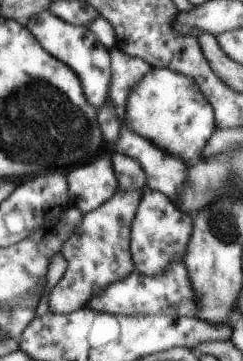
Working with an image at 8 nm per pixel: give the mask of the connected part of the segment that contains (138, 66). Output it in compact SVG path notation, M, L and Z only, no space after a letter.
M113 47L109 50L112 79L108 90L108 98L114 109L119 110L123 118L127 100L127 92L152 66L142 58L132 57L122 50Z

